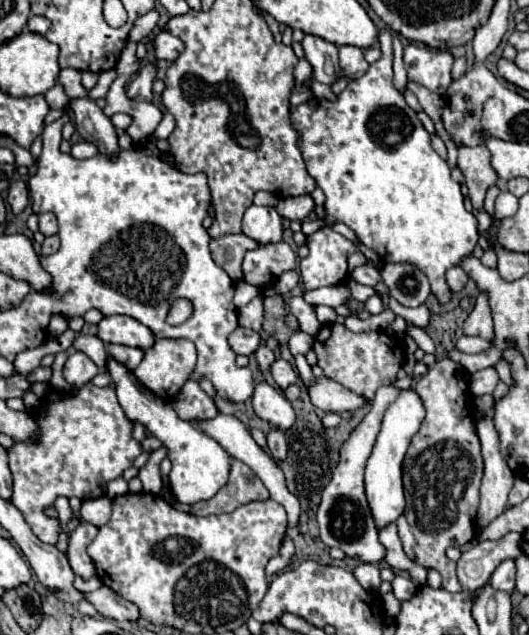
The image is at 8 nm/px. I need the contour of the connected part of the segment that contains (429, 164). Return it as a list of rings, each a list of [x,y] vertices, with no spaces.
[[[380,32],[380,50],[382,58],[370,64],[364,76],[348,82],[336,102],[318,98],[304,102],[294,110],[292,124],[300,132],[308,174],[326,194],[326,222],[344,222],[356,232],[360,244],[378,254],[380,264],[408,262],[416,266],[428,276],[436,300],[440,304],[448,304],[452,300],[452,292],[446,284],[446,270],[460,266],[464,258],[474,254],[480,238],[478,220],[466,210],[460,184],[452,180],[448,164],[434,152],[430,134],[416,118],[416,112],[392,86],[392,36],[388,32]]]

